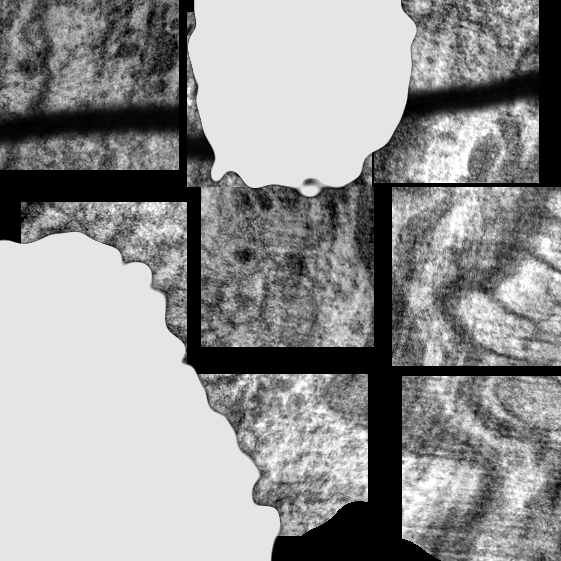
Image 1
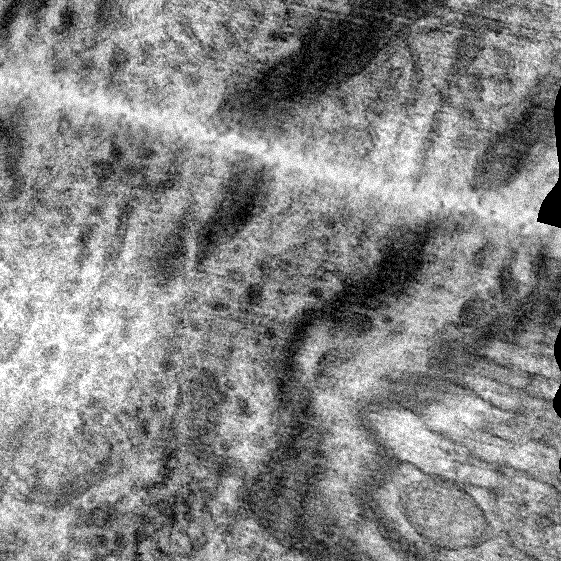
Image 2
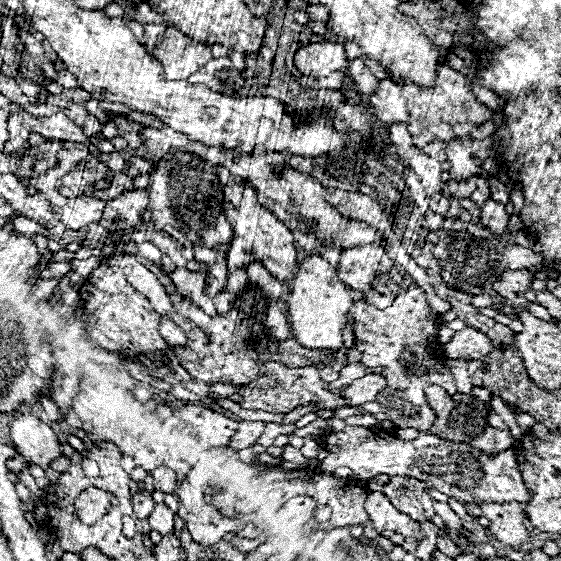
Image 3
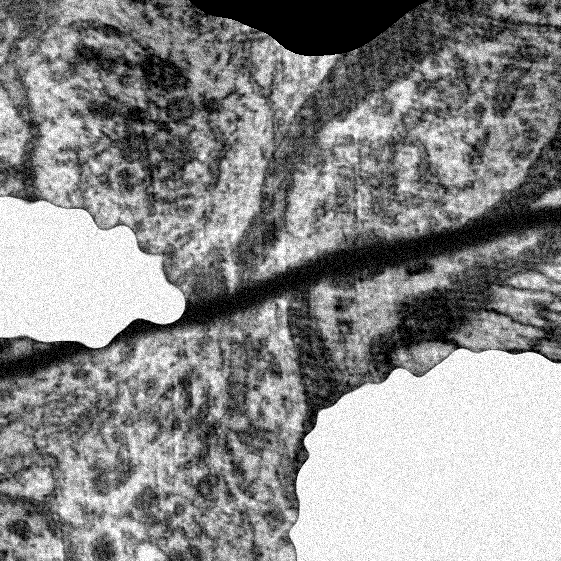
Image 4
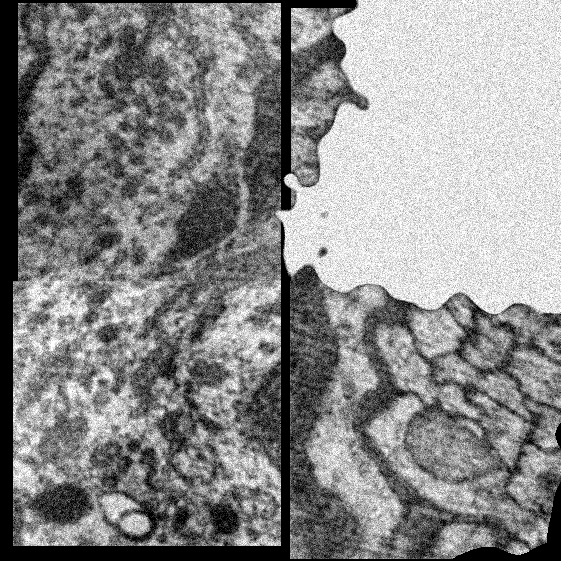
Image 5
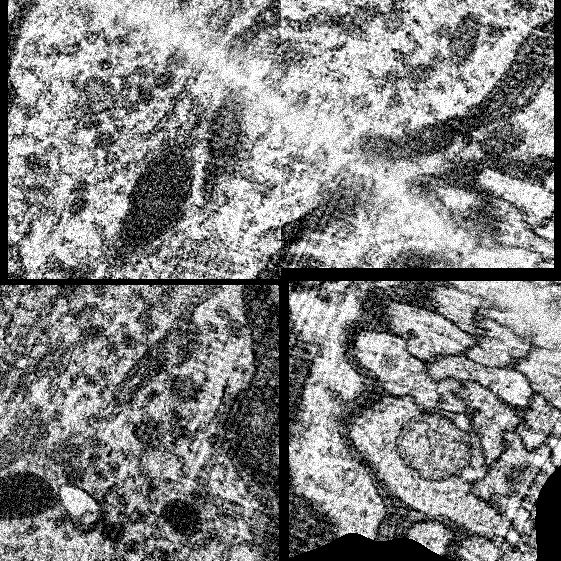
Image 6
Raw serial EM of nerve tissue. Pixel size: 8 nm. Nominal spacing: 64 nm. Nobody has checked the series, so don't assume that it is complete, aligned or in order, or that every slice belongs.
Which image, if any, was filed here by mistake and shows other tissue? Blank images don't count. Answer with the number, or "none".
3

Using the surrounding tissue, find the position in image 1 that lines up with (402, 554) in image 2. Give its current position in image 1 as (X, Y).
(505, 440)

